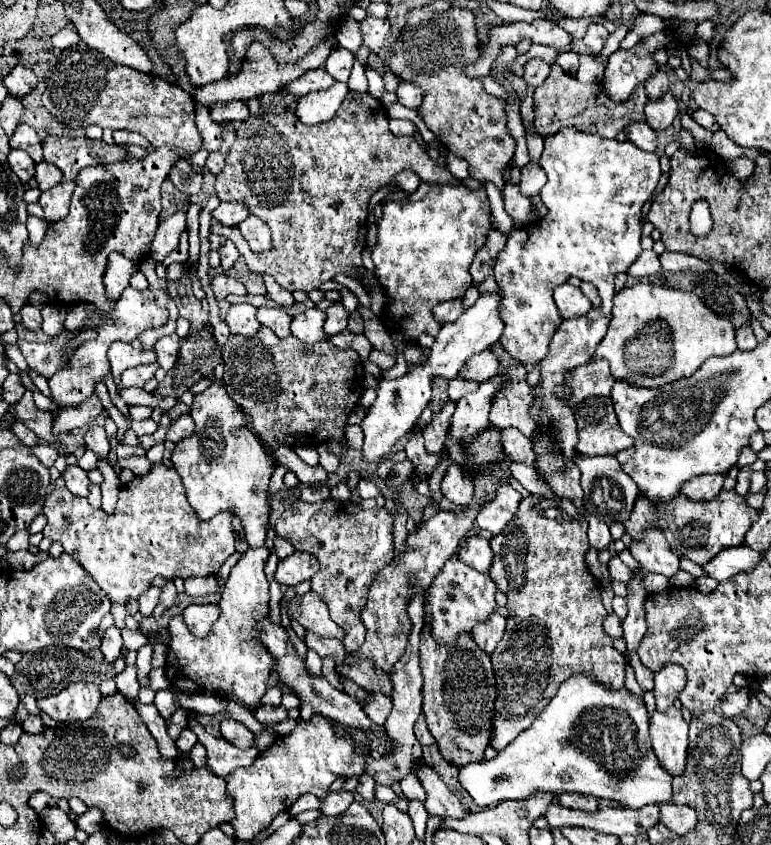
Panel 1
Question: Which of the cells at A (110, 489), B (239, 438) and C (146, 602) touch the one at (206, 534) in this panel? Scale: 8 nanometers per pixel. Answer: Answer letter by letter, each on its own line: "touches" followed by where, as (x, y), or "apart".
A: touches (115, 505)
B: touches (190, 505)
C: touches (143, 591)

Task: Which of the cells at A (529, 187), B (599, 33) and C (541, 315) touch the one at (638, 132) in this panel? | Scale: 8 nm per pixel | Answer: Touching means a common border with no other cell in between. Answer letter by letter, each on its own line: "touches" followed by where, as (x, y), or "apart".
A: apart
B: apart
C: touches (640, 147)

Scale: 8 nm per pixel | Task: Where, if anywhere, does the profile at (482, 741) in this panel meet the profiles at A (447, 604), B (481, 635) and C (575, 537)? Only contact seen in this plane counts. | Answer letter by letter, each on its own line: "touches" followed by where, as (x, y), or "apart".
A: touches (444, 644)
B: touches (478, 646)
C: touches (495, 699)

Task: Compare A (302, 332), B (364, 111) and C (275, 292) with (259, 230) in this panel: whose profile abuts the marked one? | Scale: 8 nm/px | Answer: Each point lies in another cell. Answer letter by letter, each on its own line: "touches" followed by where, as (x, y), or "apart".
A: apart
B: touches (269, 230)
C: apart

